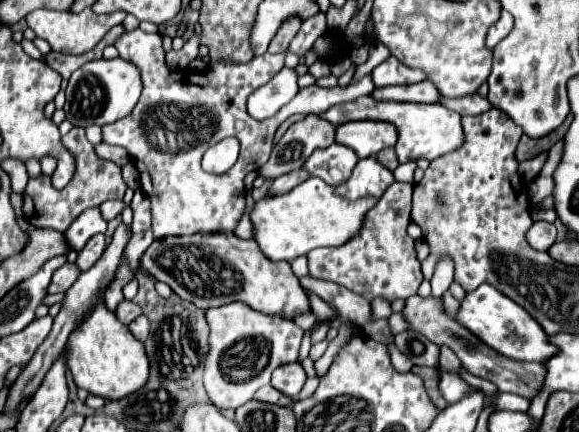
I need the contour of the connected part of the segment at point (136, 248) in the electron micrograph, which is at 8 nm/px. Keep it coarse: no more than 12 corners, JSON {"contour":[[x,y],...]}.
{"contour":[[151,230],[133,234],[125,248],[129,266],[139,268],[141,254],[155,236]]}

